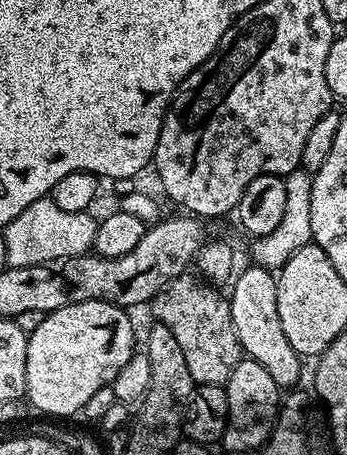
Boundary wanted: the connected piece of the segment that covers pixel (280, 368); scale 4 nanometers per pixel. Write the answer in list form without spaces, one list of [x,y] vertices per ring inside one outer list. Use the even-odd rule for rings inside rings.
[[[250,265],[247,271],[239,270],[228,291],[232,325],[240,341],[243,352],[255,359],[276,381],[279,389],[290,389],[302,375],[303,356],[292,349],[284,329],[280,326],[280,309],[276,309],[276,289],[278,280],[265,267]],[[238,279],[238,280],[237,280]],[[234,287],[234,288],[233,288]]]

